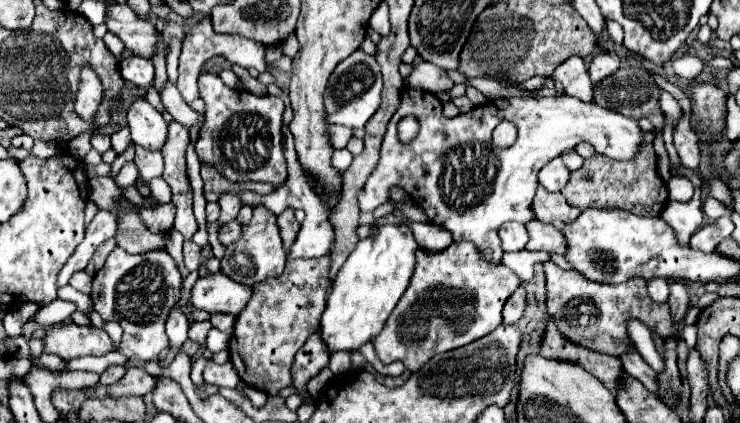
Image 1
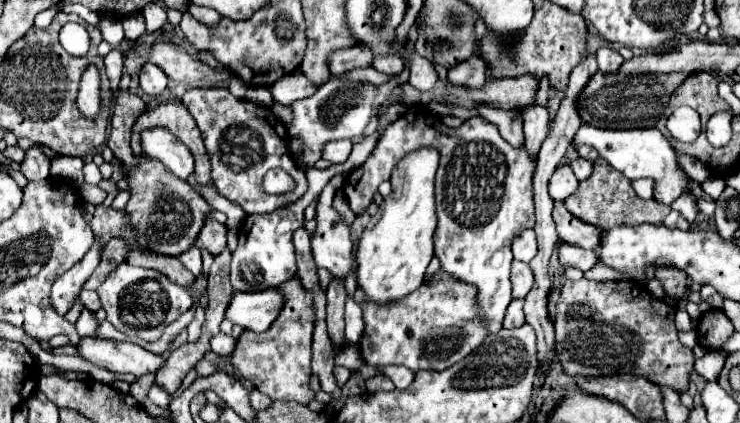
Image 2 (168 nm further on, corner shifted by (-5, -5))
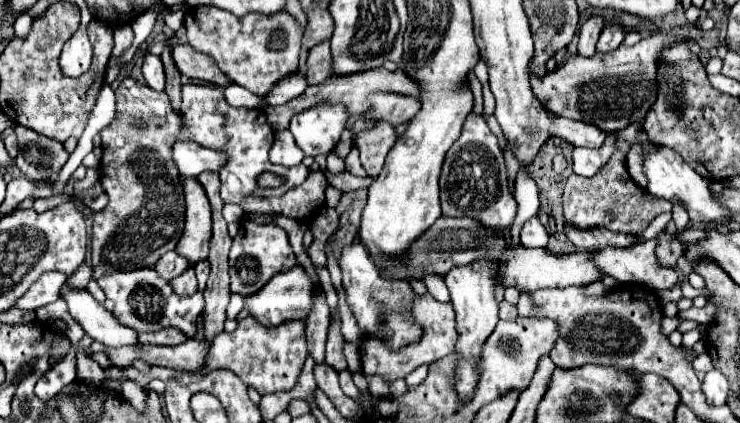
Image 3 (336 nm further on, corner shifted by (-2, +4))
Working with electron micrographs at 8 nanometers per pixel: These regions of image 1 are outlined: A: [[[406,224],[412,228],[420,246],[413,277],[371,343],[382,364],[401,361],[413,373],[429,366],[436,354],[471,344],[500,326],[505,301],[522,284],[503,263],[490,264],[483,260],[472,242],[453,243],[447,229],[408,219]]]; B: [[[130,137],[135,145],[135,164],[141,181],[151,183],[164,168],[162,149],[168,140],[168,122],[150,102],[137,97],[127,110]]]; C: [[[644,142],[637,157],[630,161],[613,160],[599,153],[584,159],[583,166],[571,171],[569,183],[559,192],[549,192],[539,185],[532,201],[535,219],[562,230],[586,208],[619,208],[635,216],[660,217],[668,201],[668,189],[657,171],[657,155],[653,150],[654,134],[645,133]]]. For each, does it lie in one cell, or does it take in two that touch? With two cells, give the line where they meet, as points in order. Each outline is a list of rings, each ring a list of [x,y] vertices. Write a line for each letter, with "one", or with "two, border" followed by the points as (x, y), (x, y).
A: two, border (452, 243), (434, 252), (420, 249)
B: two, border (135, 145), (138, 144), (150, 150), (161, 149)
C: two, border (560, 191), (570, 205), (574, 205), (582, 210)

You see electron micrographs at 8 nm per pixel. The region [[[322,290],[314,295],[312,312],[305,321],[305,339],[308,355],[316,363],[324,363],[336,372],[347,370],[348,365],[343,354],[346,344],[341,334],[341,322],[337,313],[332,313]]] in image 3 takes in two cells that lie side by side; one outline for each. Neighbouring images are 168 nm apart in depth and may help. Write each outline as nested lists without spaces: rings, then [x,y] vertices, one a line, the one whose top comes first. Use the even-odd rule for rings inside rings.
[[[322,290],[316,292],[312,312],[307,316],[307,320],[304,320],[307,352],[316,363],[325,362],[326,342],[332,319],[332,311],[325,300]]]
[[[332,313],[331,324],[326,342],[326,358],[324,364],[334,368],[336,372],[347,370],[348,365],[343,354],[343,344],[346,344],[341,334],[341,322],[337,313]]]

